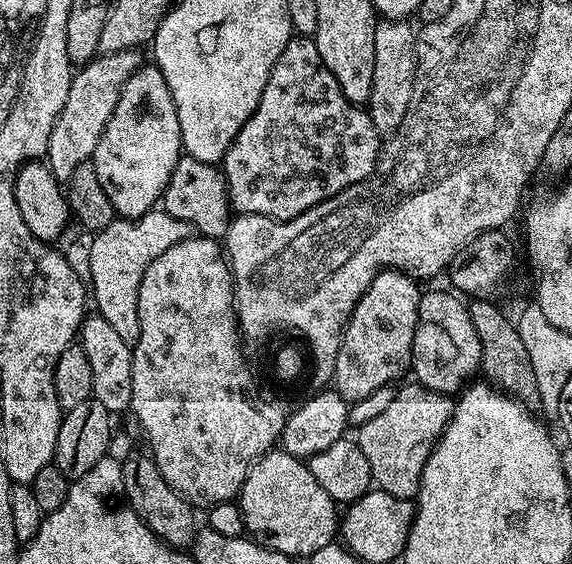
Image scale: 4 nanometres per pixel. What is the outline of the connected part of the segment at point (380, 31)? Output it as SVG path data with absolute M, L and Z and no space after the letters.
M382 20L374 27L376 60L372 74L372 92L368 103L370 119L374 121L379 135L397 135L402 129L402 117L410 111L414 91L414 77L418 71L416 34L410 31L409 23L402 20Z

